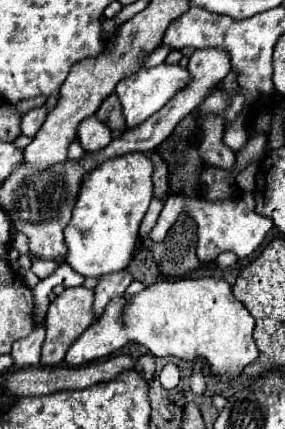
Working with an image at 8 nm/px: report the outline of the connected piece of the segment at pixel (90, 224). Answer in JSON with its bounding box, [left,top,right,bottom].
[64,152,152,276]

